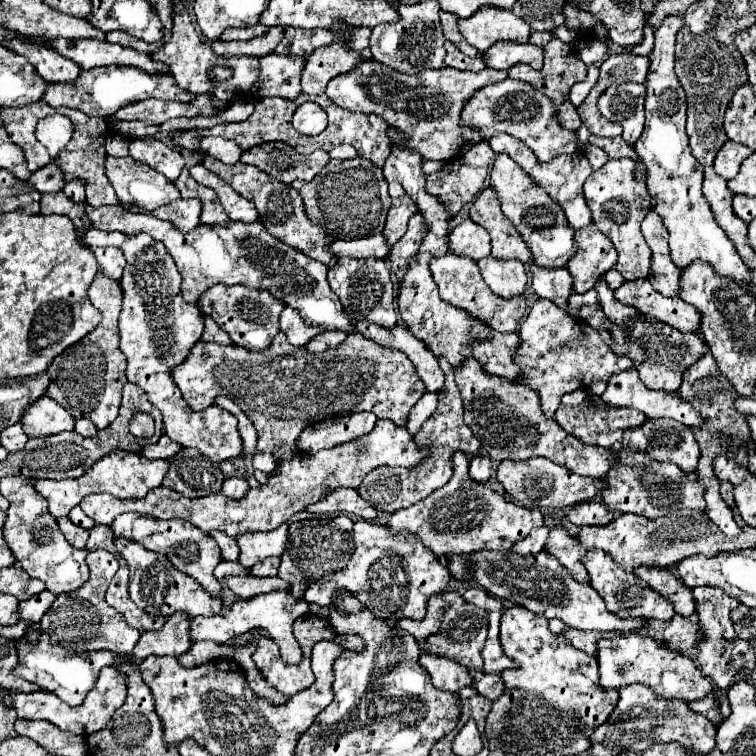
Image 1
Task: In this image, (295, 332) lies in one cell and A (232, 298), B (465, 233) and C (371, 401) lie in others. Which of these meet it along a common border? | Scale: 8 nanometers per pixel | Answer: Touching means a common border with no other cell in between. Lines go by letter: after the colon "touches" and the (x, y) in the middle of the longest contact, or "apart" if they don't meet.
A: touches (279, 317)
B: apart
C: touches (289, 341)

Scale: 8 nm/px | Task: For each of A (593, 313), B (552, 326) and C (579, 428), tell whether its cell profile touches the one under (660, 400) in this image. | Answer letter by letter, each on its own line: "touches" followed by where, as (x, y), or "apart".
A: touches (650, 388)
B: touches (618, 372)
C: touches (623, 406)

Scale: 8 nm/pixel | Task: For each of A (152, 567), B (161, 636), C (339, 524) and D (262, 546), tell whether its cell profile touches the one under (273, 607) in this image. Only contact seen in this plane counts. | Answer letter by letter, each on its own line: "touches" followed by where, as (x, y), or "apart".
A: touches (208, 616)
B: touches (190, 630)
C: touches (293, 594)
D: apart

